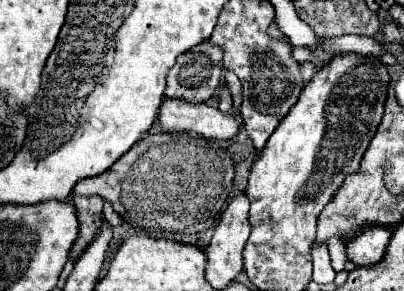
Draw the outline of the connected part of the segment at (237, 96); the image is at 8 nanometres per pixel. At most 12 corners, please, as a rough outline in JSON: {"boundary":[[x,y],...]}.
{"boundary":[[225,73],[225,83],[233,95],[233,107],[241,107],[241,81],[235,73]]}

